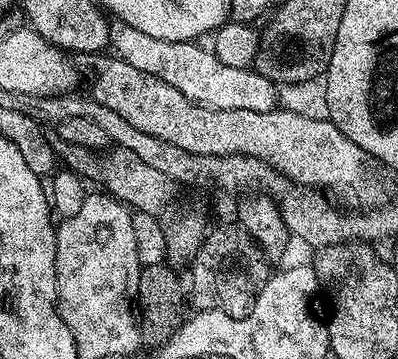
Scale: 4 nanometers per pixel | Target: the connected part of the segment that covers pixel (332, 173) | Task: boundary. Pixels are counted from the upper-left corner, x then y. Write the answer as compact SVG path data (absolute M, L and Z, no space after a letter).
M111 59L96 73L96 78L92 81L91 100L102 103L102 107L110 107L110 111L114 111L118 115L122 115L122 119L126 119L126 123L130 123L133 127L138 127L138 131L144 131L146 135L152 135L154 139L166 139L166 143L174 143L174 147L182 147L182 151L190 151L194 155L210 155L211 157L256 157L259 161L272 166L281 176L287 177L289 181L293 181L295 185L299 185L309 191L315 189L329 189L334 196L340 197L340 201L344 205L349 205L349 210L360 211L363 205L368 205L376 197L376 169L373 158L362 151L362 147L358 147L358 143L354 143L350 139L346 139L346 135L342 135L342 131L338 131L338 127L331 121L315 121L303 115L296 115L293 111L277 107L270 111L242 111L241 109L211 109L205 105L200 105L197 101L188 101L186 95L182 95L182 91L178 91L178 87L170 87L170 83L166 83L160 77L154 75L146 75L146 71L138 71L138 67L130 67L130 63L119 59Z

